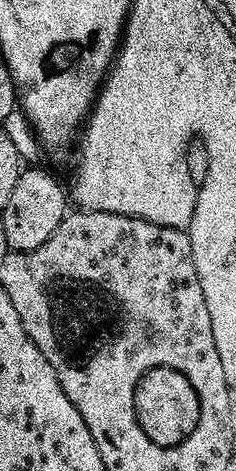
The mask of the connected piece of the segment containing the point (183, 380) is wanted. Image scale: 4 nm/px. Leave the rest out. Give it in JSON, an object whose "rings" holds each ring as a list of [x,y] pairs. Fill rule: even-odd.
{"rings":[[[155,368],[143,378],[136,391],[136,413],[144,433],[157,446],[177,448],[198,429],[201,400],[190,380],[173,368]]]}

